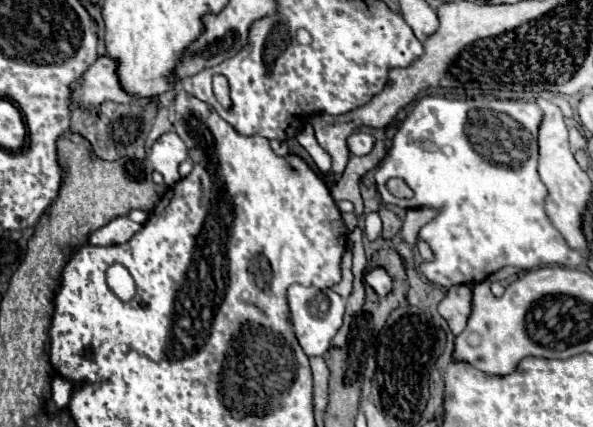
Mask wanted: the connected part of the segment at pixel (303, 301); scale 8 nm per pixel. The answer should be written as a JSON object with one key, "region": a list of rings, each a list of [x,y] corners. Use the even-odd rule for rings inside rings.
{"region":[[[292,284],[288,288],[288,306],[290,306],[290,322],[294,328],[294,334],[302,346],[302,350],[308,356],[320,356],[324,354],[330,346],[332,346],[332,338],[336,336],[336,332],[342,326],[342,318],[344,318],[344,300],[330,288],[306,288],[300,284]],[[336,302],[336,306],[334,306]],[[322,314],[322,318],[320,318]]]}

